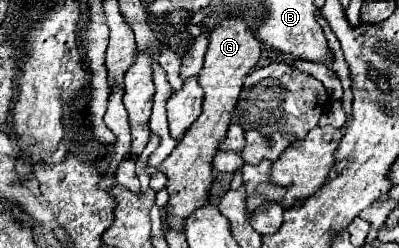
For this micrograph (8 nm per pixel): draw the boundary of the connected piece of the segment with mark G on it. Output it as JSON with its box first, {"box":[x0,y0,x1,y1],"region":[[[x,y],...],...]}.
{"box":[159,18,261,230],"region":[[[241,18],[221,20],[213,28],[213,32],[209,36],[209,48],[205,54],[205,64],[199,72],[199,84],[205,90],[203,112],[191,124],[191,128],[185,132],[185,136],[177,144],[177,148],[159,166],[159,170],[169,178],[169,182],[167,182],[169,224],[177,230],[181,230],[181,226],[185,224],[185,218],[195,208],[201,208],[209,198],[209,186],[213,182],[211,160],[217,152],[219,140],[223,140],[223,136],[227,134],[231,114],[233,114],[235,102],[237,102],[241,86],[243,86],[243,78],[257,64],[259,56],[261,56],[261,44],[255,38],[253,28],[249,24],[245,24]]]}

